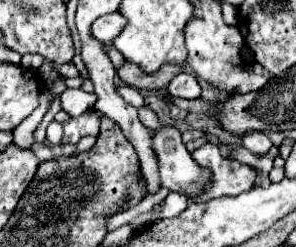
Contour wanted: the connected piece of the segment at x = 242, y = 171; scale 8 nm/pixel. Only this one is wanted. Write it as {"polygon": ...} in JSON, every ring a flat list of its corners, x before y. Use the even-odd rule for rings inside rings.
{"polygon":[[207,143,199,149,195,149,191,153,191,157,195,159,197,165,211,171,211,181,209,181,207,189,203,189,203,193,193,199,195,203,199,203,199,201,203,203,203,201,217,199,223,195,239,195,255,185,257,171,251,169,249,165,241,165,233,159,223,159,219,155,217,145]]}

